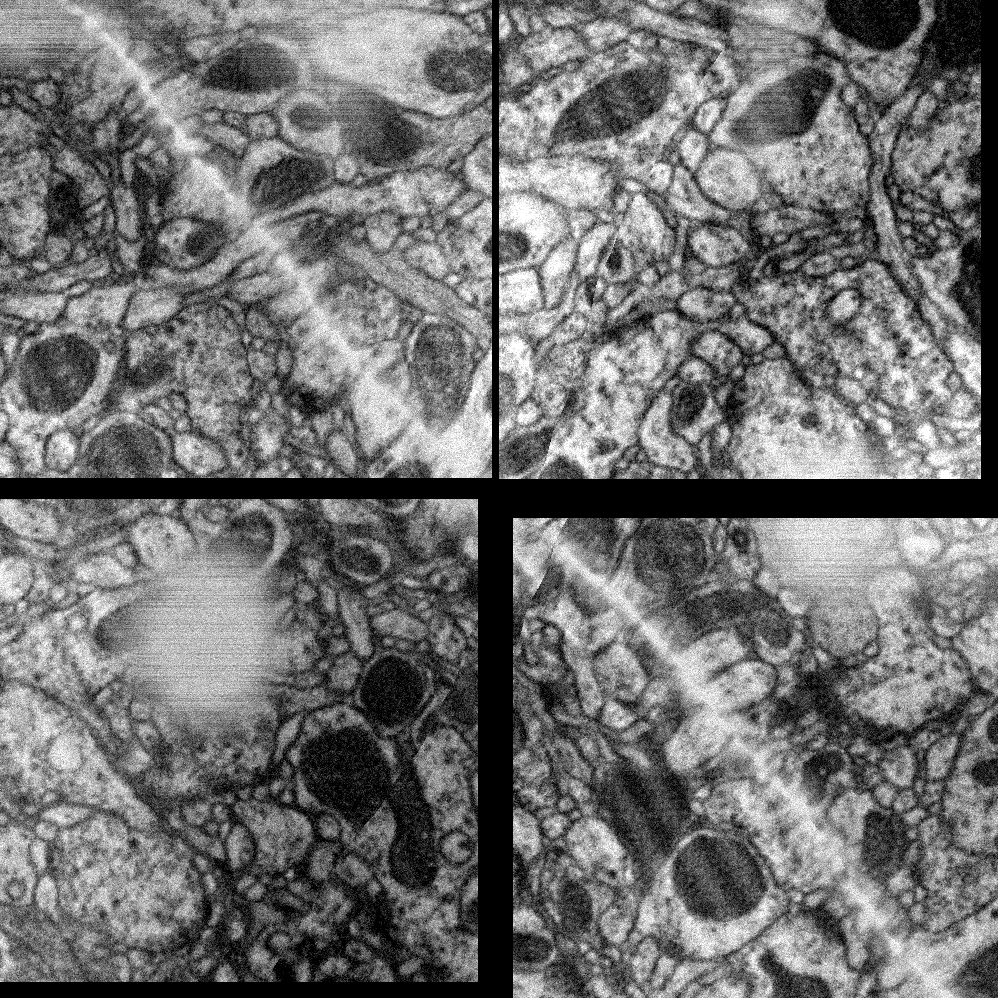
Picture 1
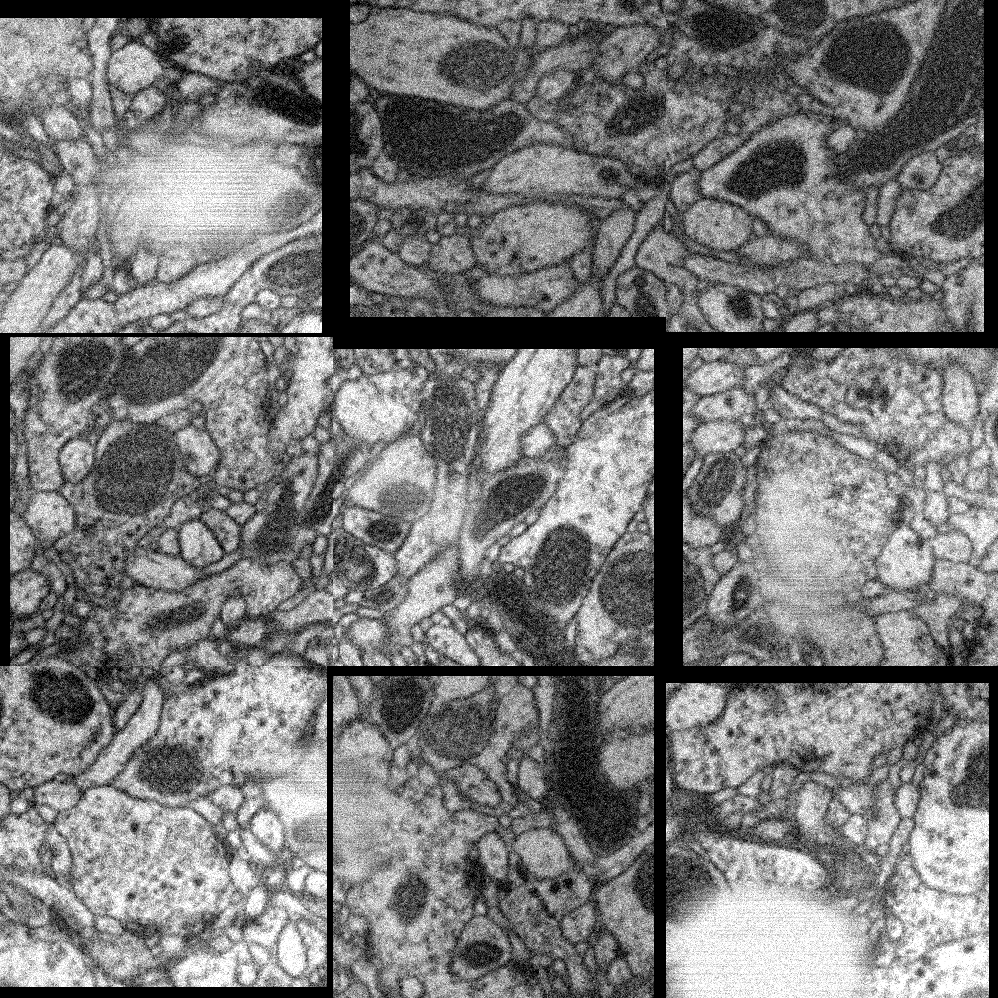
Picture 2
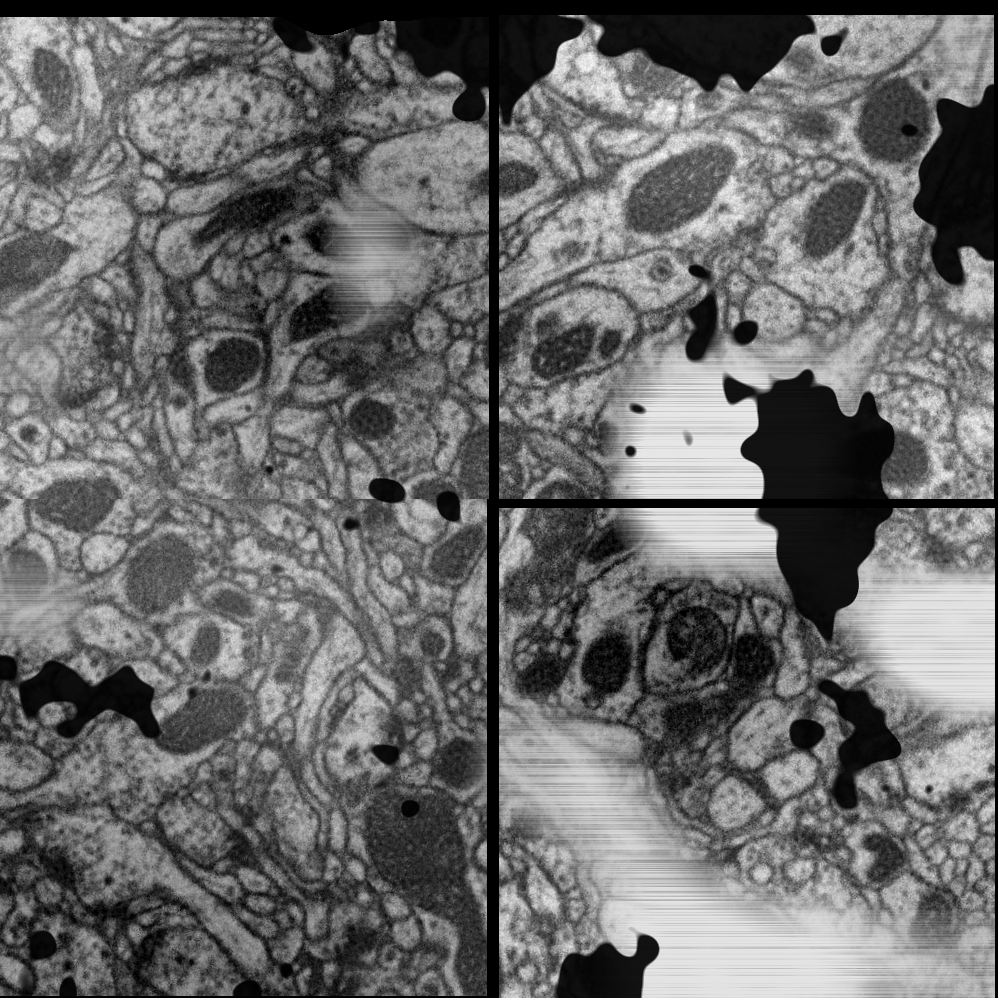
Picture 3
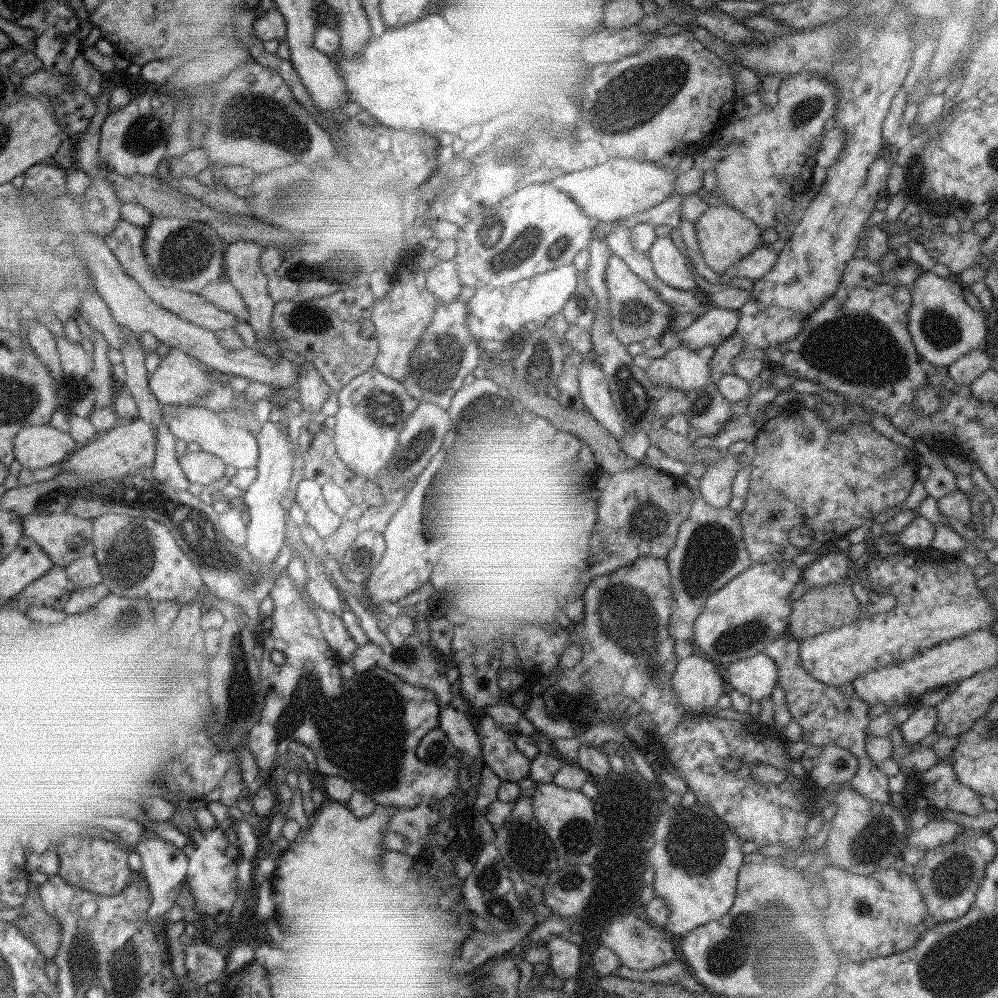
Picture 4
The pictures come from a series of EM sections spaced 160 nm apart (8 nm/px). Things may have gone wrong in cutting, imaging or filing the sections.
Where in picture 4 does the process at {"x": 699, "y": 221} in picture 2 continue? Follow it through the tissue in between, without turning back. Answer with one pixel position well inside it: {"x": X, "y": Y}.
{"x": 724, "y": 236}

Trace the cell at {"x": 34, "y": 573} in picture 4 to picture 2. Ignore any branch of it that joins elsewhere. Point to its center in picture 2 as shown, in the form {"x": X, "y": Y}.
{"x": 26, "y": 592}

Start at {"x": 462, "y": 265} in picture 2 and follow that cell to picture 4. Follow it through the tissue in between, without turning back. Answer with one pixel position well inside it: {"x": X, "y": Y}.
{"x": 444, "y": 282}

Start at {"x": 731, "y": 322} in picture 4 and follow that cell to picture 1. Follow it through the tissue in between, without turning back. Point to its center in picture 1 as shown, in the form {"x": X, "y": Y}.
{"x": 702, "y": 303}

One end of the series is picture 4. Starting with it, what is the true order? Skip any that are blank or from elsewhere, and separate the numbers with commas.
4, 3, 1, 2

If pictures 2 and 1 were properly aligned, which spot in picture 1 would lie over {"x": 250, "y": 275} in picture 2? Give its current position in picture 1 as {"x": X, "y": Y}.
{"x": 255, "y": 261}

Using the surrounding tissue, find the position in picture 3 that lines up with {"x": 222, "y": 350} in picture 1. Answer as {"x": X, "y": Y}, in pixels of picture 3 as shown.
{"x": 250, "y": 471}

